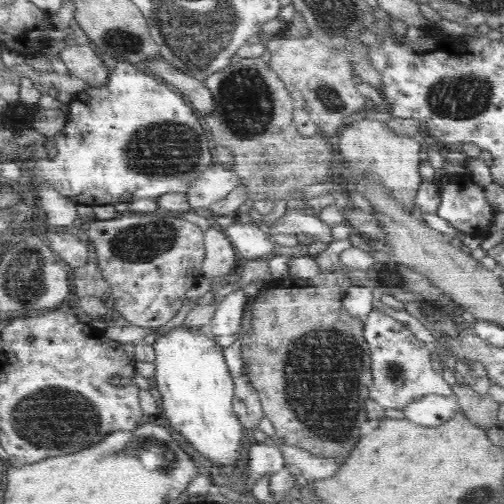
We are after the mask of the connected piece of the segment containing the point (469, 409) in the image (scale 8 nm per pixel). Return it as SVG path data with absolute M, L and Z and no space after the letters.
M461 381L452 386L452 391L459 403L460 412L472 425L488 432L498 424L500 405L494 402L491 396L488 394L481 396Z

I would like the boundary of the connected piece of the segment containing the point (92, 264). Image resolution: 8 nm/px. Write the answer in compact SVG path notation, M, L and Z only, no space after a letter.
M93 256L84 266L71 270L70 281L72 290L78 295L78 298L102 297L104 292L109 292L108 283L100 272L97 259Z

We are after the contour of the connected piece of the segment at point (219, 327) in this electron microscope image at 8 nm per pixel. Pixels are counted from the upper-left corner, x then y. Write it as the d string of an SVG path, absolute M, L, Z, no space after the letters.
M242 289L226 295L214 311L207 329L211 334L229 337L241 328L242 314L246 306L246 293Z

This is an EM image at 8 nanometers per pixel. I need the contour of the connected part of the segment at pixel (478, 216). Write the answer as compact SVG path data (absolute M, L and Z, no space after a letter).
M465 171L456 172L444 185L439 185L439 195L441 198L436 214L440 218L446 219L458 231L468 236L483 236L489 228L494 214L497 213L484 197L484 188L471 180Z

